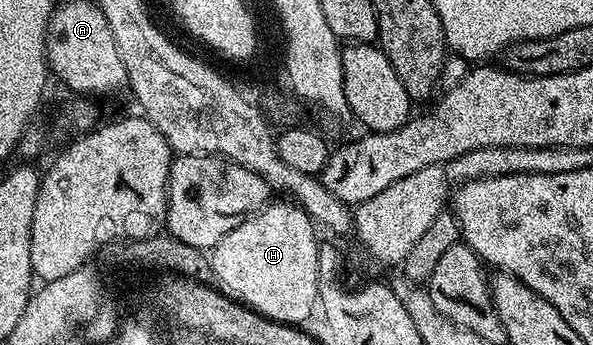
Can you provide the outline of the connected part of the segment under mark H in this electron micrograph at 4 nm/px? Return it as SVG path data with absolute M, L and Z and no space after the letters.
M273 200L264 206L259 213L244 218L244 222L234 231L222 235L218 243L210 250L215 284L221 293L239 301L241 305L248 306L263 317L272 321L283 321L285 325L299 326L312 313L312 308L317 308L322 274L320 272L321 246L316 245L317 226L314 224L307 211L295 203L287 200Z

